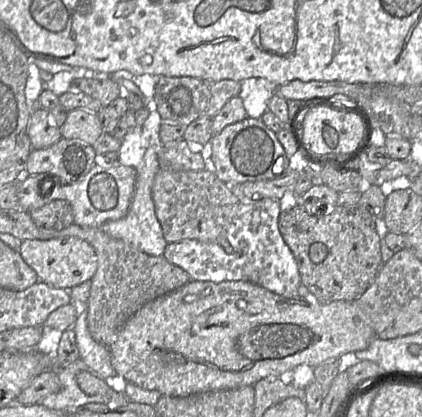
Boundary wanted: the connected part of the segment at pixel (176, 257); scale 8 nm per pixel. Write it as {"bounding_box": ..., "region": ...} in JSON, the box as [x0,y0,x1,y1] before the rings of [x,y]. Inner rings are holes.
{"bounding_box":[163,199,301,298],"region":[[[273,199],[240,202],[225,235],[217,243],[190,239],[168,243],[163,255],[187,272],[193,281],[246,281],[275,294],[296,298],[301,278],[295,258],[279,231],[280,214],[279,202]]]}

